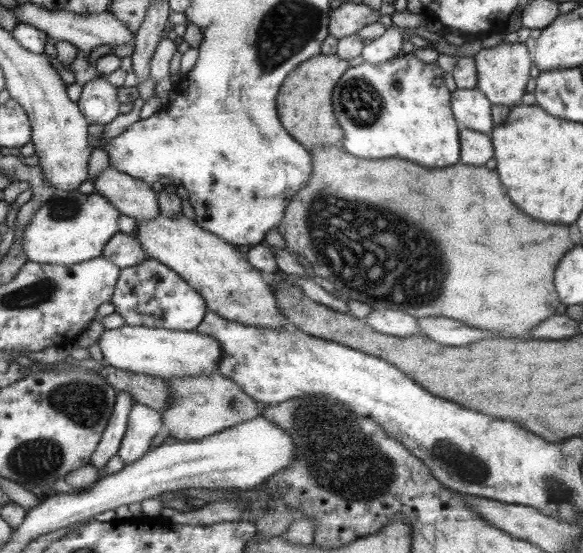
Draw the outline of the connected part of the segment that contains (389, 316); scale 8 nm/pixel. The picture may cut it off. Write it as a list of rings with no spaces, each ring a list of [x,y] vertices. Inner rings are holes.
[[[374,309],[365,317],[365,320],[374,330],[390,336],[412,337],[423,332],[423,330],[418,330],[421,327],[415,316],[404,314],[400,310]]]

